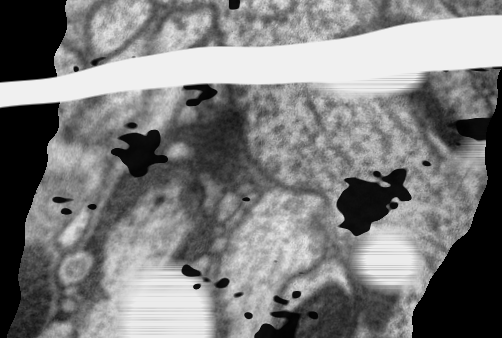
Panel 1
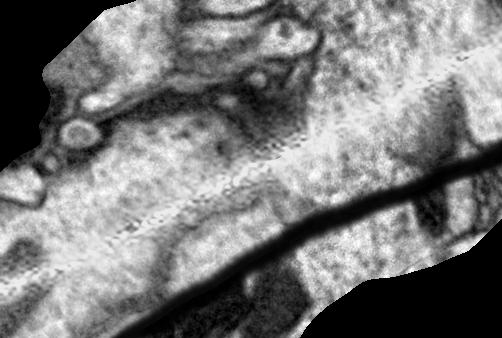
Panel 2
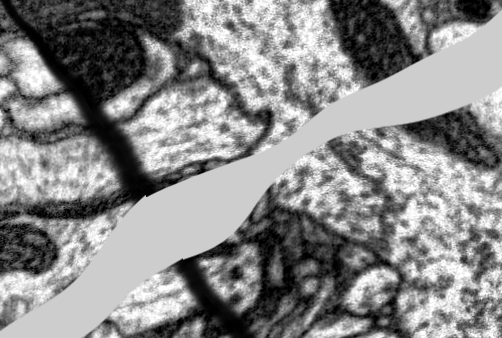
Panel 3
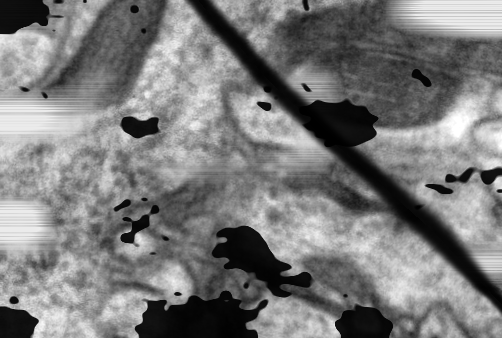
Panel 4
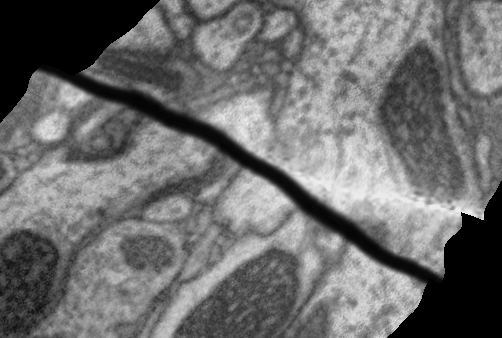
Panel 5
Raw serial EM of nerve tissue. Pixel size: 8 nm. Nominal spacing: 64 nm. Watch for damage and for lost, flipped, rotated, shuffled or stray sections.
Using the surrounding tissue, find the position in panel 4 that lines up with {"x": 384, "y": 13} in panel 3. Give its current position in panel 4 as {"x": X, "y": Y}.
{"x": 109, "y": 11}

